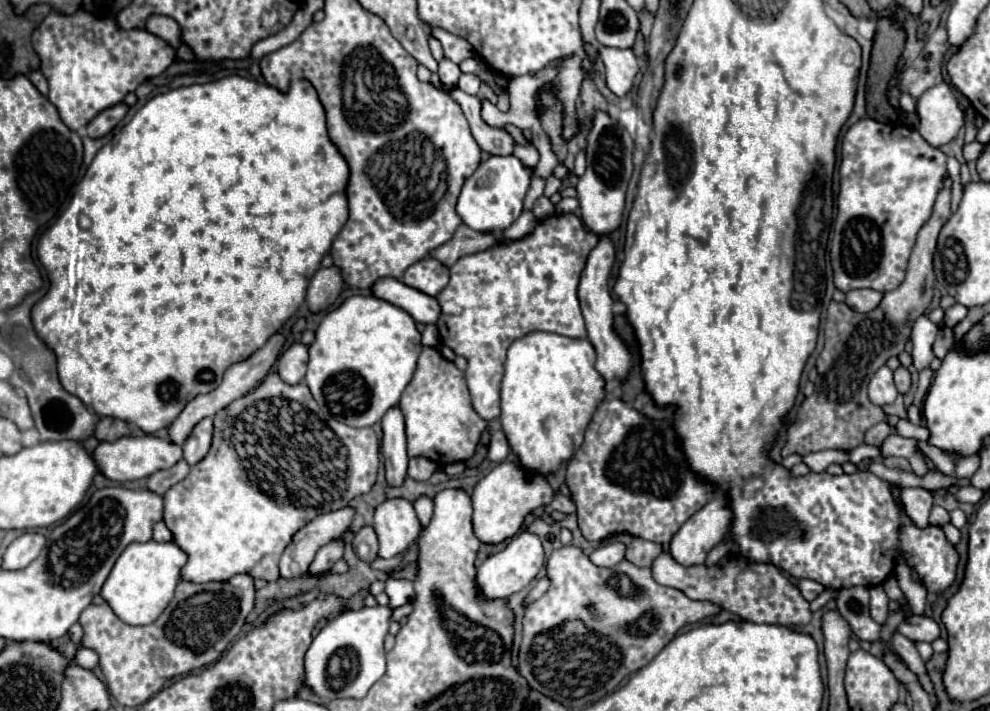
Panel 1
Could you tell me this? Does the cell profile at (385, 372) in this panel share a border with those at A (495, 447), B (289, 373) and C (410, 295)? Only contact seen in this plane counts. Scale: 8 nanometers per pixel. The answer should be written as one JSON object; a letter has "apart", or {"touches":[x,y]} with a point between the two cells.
{"A":"apart","B":{"touches":[307,363]},"C":{"touches":[395,305]}}

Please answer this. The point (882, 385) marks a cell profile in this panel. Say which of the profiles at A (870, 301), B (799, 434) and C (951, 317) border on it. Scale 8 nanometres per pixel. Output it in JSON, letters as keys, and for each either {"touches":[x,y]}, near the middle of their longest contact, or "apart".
{"A":"apart","B":{"touches":[875,404]},"C":"apart"}

